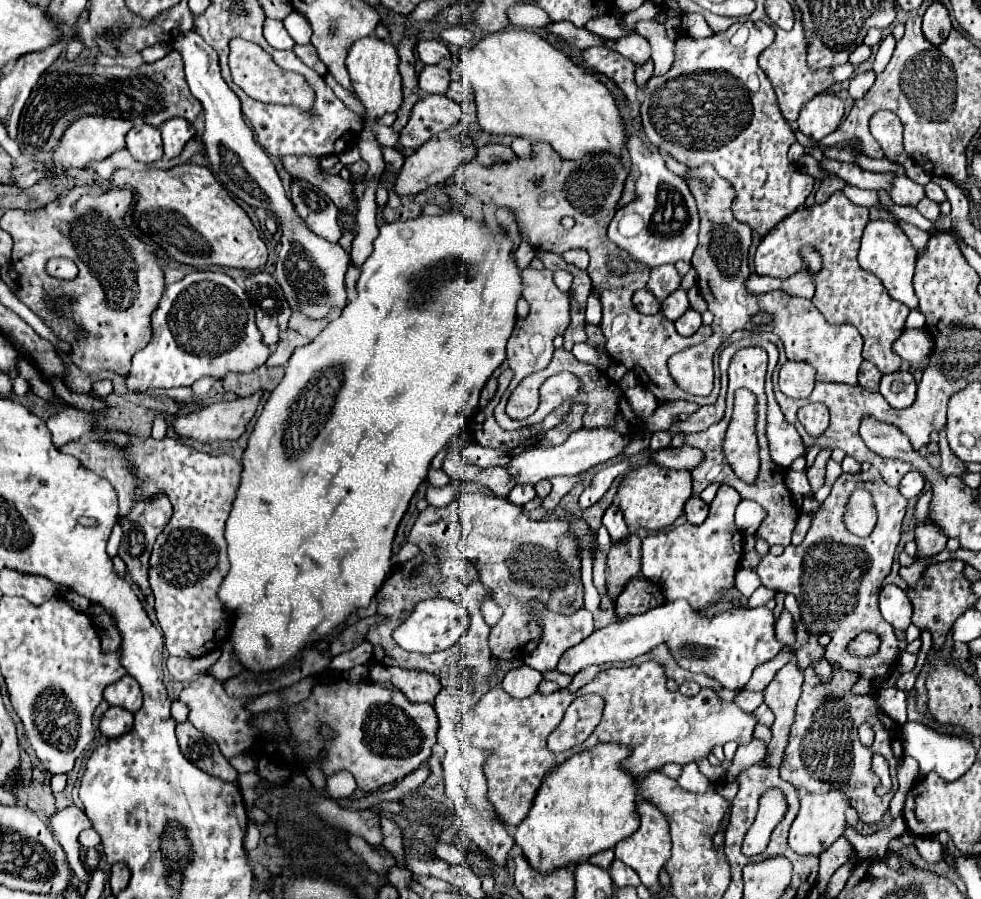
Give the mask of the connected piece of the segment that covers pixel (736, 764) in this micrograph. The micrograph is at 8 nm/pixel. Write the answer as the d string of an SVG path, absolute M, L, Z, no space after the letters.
M753 739L747 745L739 745L739 749L737 749L735 757L733 757L733 767L727 771L727 775L737 777L743 769L747 769L747 767L751 767L755 763L763 763L765 755L767 755L767 747L759 739Z

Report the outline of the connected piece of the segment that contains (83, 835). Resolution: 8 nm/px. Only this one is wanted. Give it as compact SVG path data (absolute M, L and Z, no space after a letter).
M85 829L85 831L79 833L79 843L81 843L83 847L97 847L99 841L101 841L101 839L99 839L99 835L97 835L95 829Z

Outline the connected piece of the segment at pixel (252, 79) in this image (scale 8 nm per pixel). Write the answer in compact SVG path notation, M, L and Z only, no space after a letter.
M231 39L229 43L229 67L233 75L233 83L239 85L249 97L265 103L277 103L277 105L295 105L303 113L309 115L313 111L313 101L315 101L315 91L313 87L301 77L299 73L283 71L273 63L273 59L255 43L249 43L245 39Z

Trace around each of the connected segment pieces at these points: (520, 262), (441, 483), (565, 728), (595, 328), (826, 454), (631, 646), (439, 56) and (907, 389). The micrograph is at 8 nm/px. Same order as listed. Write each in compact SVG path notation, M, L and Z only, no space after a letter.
M523 239L523 241L521 241L521 245L519 245L519 249L515 251L515 263L517 263L517 267L519 267L521 271L523 271L523 269L527 269L533 257L535 257L533 247L527 243L527 239Z
M429 469L429 473L427 473L427 481L429 481L433 487L445 487L445 485L449 483L449 477L447 477L443 471Z
M581 695L565 711L559 727L549 735L549 751L563 753L585 741L601 719L603 699L599 695Z
M585 323L585 333L587 333L587 345L605 349L605 335L601 333L601 327L599 327L599 325Z
M819 451L819 455L815 457L815 463L807 469L807 477L809 477L813 491L817 491L825 481L825 465L827 465L829 457L831 457L831 451Z
M677 599L667 601L647 613L633 615L627 621L615 621L603 629L595 629L577 647L571 647L561 655L555 671L575 677L581 669L589 665L631 661L651 651L659 643L669 645L673 657L683 669L713 677L731 691L742 690L753 669L759 663L773 659L783 649L783 645L775 639L773 613L765 605L743 611L727 611L715 615L713 619L705 619L697 611L693 611L689 603L685 603L685 599Z
M421 41L417 45L417 51L419 51L421 61L427 63L427 65L437 65L443 59L449 59L451 57L447 45L441 43L441 41Z
M897 371L897 373L883 375L879 391L891 407L905 409L915 401L917 385L915 385L915 379L909 371Z

